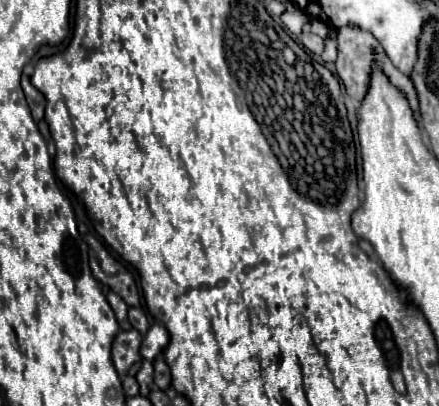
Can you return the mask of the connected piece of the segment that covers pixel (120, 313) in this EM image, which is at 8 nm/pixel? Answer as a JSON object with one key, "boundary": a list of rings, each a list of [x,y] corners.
{"boundary":[[[109,293],[107,295],[107,301],[111,303],[111,309],[115,311],[115,317],[119,321],[119,327],[121,329],[131,329],[131,323],[127,319],[127,303],[117,293]]]}

